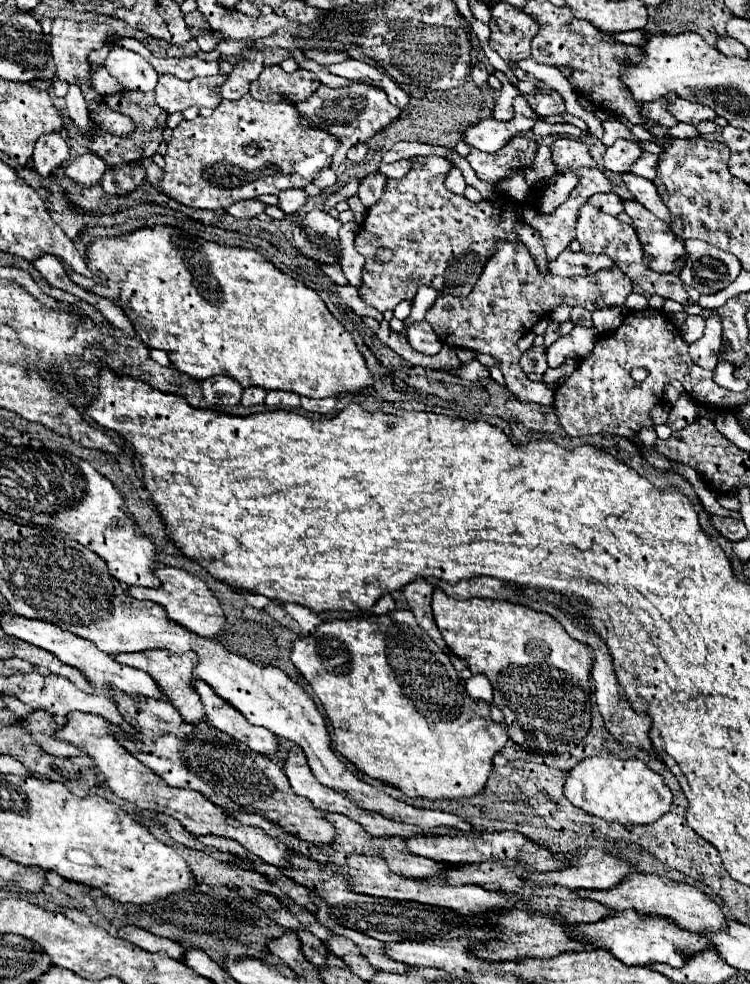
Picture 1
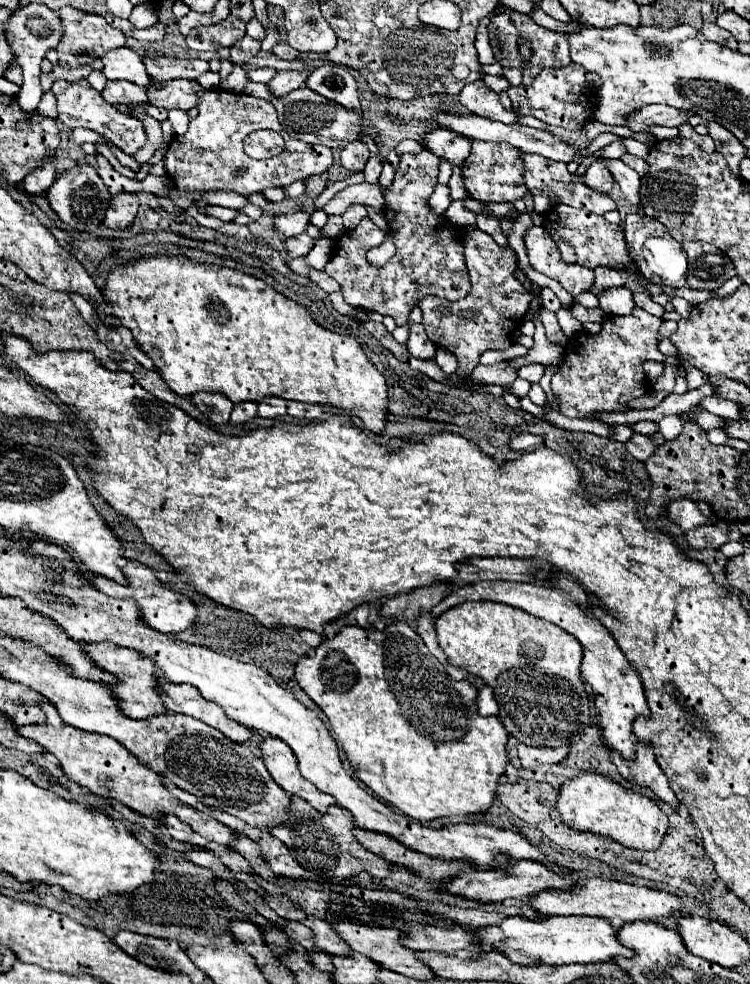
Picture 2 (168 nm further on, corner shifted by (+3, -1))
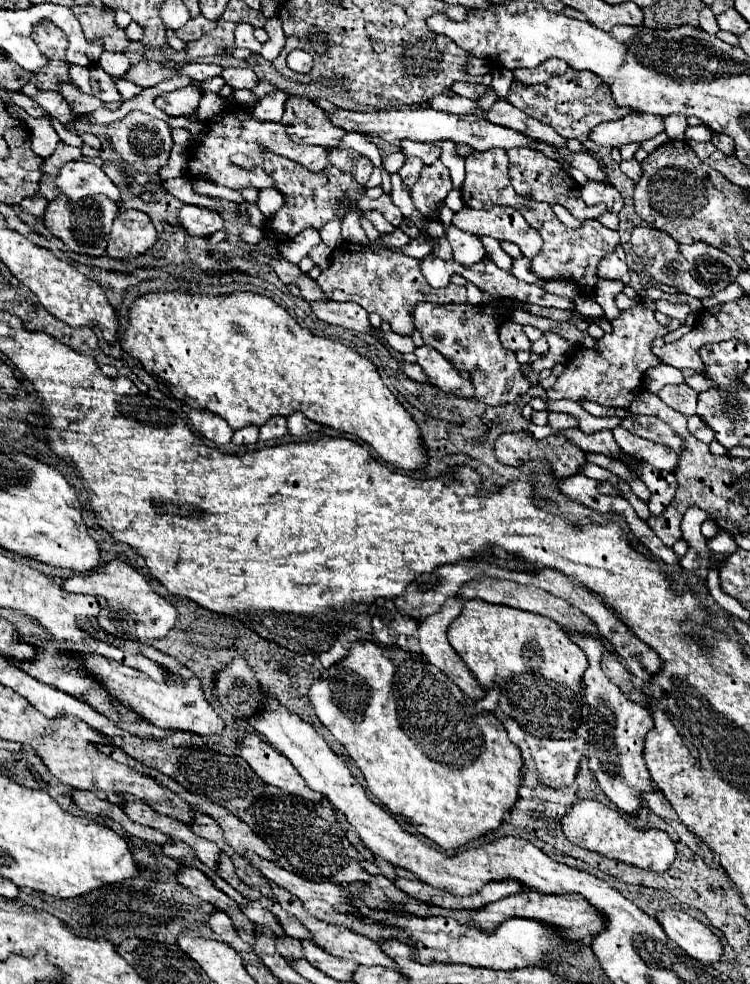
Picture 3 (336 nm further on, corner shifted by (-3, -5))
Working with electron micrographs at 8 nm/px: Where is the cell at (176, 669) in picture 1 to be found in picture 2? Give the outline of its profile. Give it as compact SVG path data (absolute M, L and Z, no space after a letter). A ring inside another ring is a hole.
M88 643L84 645L84 651L88 651L88 655L92 657L92 661L114 673L120 679L120 685L116 685L112 691L118 697L118 705L122 709L124 715L132 717L132 719L148 719L152 715L164 715L168 713L164 703L160 703L160 691L158 691L158 671L156 671L156 663L152 663L152 659L148 659L148 655L140 655L132 649L124 649L124 647L116 647L112 643Z

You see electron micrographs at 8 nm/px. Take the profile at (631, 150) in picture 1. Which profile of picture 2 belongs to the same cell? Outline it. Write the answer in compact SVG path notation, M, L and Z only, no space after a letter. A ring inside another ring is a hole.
M596 159L596 161L586 169L584 183L586 183L590 189L594 189L594 191L610 193L612 185L614 185L614 179L612 179L612 173L608 171L608 167L604 167L604 163L600 163L600 159Z

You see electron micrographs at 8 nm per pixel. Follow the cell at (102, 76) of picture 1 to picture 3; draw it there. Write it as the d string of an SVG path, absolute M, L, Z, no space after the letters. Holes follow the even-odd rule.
M196 85L176 89L172 93L164 93L156 97L156 107L168 113L170 117L186 117L198 109L202 91Z

